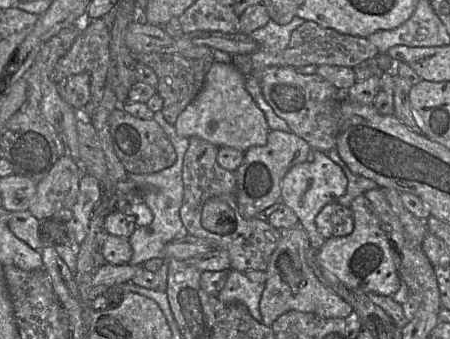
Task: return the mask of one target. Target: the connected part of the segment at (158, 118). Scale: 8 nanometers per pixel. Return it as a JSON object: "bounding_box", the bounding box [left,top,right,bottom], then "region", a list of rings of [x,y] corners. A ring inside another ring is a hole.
{"bounding_box":[127,112,189,265],"region":[[[162,112],[154,113],[154,120],[161,126],[170,142],[175,153],[175,163],[159,172],[151,174],[131,174],[127,172],[127,178],[134,183],[137,191],[137,200],[142,201],[152,212],[152,221],[143,227],[136,227],[133,234],[129,237],[129,242],[133,250],[133,256],[129,265],[143,264],[152,258],[167,259],[165,246],[182,234],[186,234],[186,229],[180,217],[180,209],[183,205],[184,186],[182,178],[182,165],[185,153],[189,147],[189,140],[179,136],[174,125],[168,123]]]}

